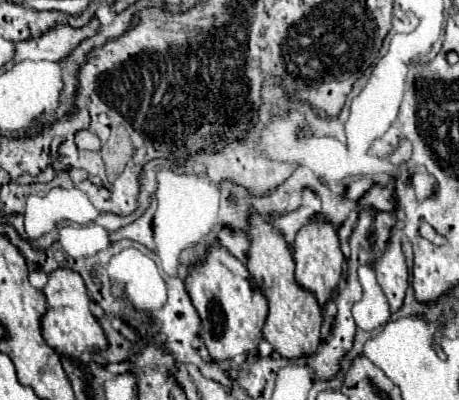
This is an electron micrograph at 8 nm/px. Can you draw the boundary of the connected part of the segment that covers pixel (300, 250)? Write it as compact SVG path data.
M312 217L298 233L294 239L294 261L296 261L296 281L314 291L316 299L320 305L324 305L332 293L332 289L336 289L340 275L342 275L342 261L344 255L340 251L340 239L338 239L338 231L332 223L328 221L320 221L318 217Z

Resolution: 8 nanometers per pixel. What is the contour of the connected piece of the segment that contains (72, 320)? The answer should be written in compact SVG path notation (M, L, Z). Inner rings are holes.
M60 267L48 275L48 283L44 287L46 295L46 313L40 319L42 325L42 335L50 347L54 347L60 355L70 355L72 359L80 359L84 351L96 353L104 351L108 347L106 335L96 321L96 317L90 313L90 297L86 291L86 285L82 277L66 267Z

